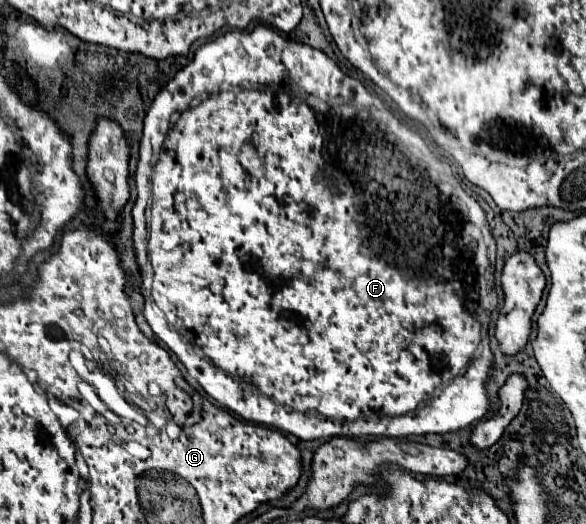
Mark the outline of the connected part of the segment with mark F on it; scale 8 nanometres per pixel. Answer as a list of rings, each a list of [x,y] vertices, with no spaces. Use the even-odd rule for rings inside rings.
[[[258,25],[252,33],[246,33],[246,31],[226,33],[206,43],[194,55],[194,59],[172,79],[172,83],[168,83],[156,95],[144,123],[140,163],[136,169],[138,198],[132,209],[134,249],[142,269],[142,295],[146,301],[144,315],[152,331],[156,333],[156,337],[162,343],[166,343],[168,349],[184,363],[184,367],[200,383],[200,387],[212,399],[216,399],[222,407],[234,411],[246,421],[252,421],[258,425],[272,425],[280,431],[286,431],[306,441],[324,439],[324,437],[348,437],[348,435],[400,439],[408,435],[458,431],[482,419],[486,411],[490,409],[490,401],[486,397],[484,385],[488,379],[492,353],[490,353],[488,341],[484,339],[482,329],[484,329],[484,321],[490,319],[490,305],[492,309],[496,307],[494,277],[492,277],[494,271],[488,269],[490,267],[488,245],[484,243],[478,227],[470,223],[474,220],[486,219],[485,212],[471,195],[462,191],[458,181],[448,173],[448,169],[444,165],[440,167],[440,161],[430,153],[430,149],[426,147],[426,143],[420,139],[418,133],[398,123],[396,117],[388,109],[384,109],[380,99],[374,99],[370,95],[370,101],[362,103],[362,97],[356,99],[356,95],[368,97],[362,85],[356,79],[350,79],[348,75],[344,75],[338,69],[338,65],[332,59],[328,59],[322,51],[312,49],[310,45],[304,45],[298,41],[288,41],[282,35],[278,35],[274,29],[264,25]],[[290,83],[294,83],[302,93],[316,95],[336,109],[318,111],[318,123],[314,123],[314,111],[310,111],[310,107],[282,111],[278,103],[278,93],[274,93],[270,87],[278,89],[278,87],[288,87]],[[202,95],[210,95],[210,97],[200,101],[196,107],[190,107],[192,99]],[[176,111],[180,113],[180,117],[174,121],[170,129],[170,121]],[[362,111],[370,111],[370,119],[374,119],[374,123],[366,123],[366,119],[362,119]],[[159,152],[160,159],[152,171],[152,155],[159,155]],[[421,153],[426,155],[426,165],[430,169],[422,161],[412,159],[412,155],[421,155]],[[151,195],[152,221],[150,221],[149,252],[147,247],[149,231],[144,211]],[[376,199],[382,201],[380,203],[382,209],[376,207]]]

